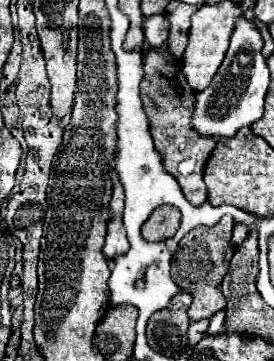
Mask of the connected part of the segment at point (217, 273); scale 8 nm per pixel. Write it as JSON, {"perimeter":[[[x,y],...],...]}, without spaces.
{"perimeter":[[[228,215],[224,219],[220,219],[214,227],[196,227],[178,243],[178,249],[172,257],[174,283],[178,283],[178,287],[182,291],[188,291],[194,299],[188,309],[188,317],[192,321],[210,319],[212,315],[216,315],[218,311],[222,311],[226,307],[226,299],[220,291],[220,281],[224,279],[232,253],[234,253],[232,245],[230,245],[232,227],[234,227],[234,221]]]}

